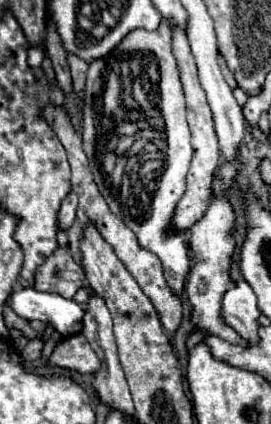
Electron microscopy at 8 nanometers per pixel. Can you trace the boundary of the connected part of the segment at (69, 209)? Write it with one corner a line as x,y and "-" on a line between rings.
71,191
63,203
61,203
61,209
59,209
59,227
61,229
69,229
71,223
75,221
75,211
77,211
77,193

